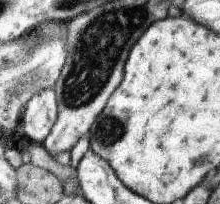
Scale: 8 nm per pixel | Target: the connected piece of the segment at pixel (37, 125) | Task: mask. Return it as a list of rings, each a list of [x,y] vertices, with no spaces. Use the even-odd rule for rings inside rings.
[[[51,86],[34,93],[26,103],[23,111],[23,135],[29,137],[31,143],[42,144],[58,118],[58,99],[56,88]]]

